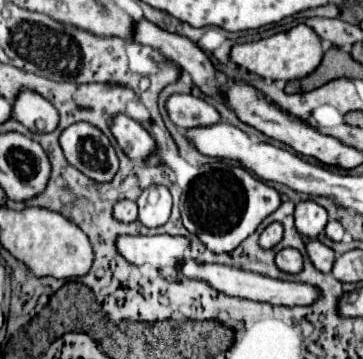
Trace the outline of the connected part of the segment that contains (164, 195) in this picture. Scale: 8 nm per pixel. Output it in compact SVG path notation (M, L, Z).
M148 186L138 198L138 220L148 226L156 228L168 222L172 210L172 196L166 186Z

